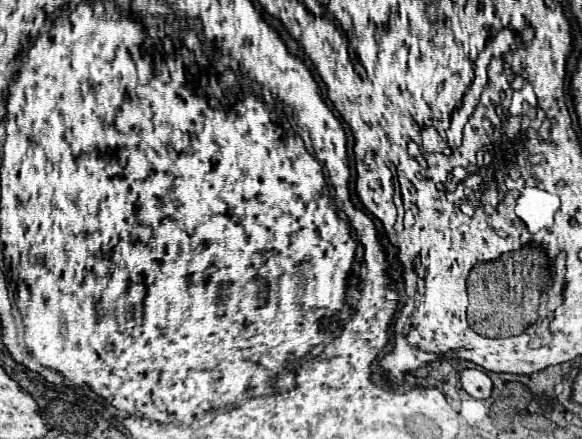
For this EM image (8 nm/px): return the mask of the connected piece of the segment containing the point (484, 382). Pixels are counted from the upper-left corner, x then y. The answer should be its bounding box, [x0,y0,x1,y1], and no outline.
[459,369,493,399]

